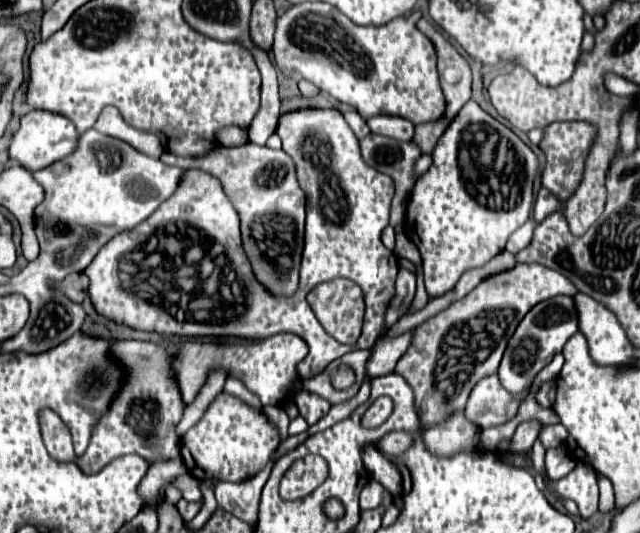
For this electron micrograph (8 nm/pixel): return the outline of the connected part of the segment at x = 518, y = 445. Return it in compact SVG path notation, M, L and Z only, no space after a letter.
M534 421L534 423L520 423L514 437L512 437L512 449L516 451L530 451L536 437L538 437L538 431L540 431L540 423Z

